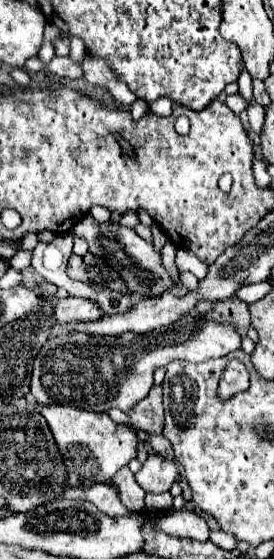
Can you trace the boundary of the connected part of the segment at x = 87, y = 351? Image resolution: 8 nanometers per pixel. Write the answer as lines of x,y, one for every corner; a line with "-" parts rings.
198,312
182,314
174,324
162,326
148,334
124,334
120,338
102,338
102,336
86,336
86,334
64,334
58,338
50,338
34,360
34,372
30,382
30,392
36,404
70,404
74,408
90,410
90,412
108,412
110,408
120,408
122,412
130,412
134,404
146,398
154,380
152,374
158,366
166,366
170,360
188,360
188,362
206,362
212,358
222,358
242,344
242,336
232,322
216,322

